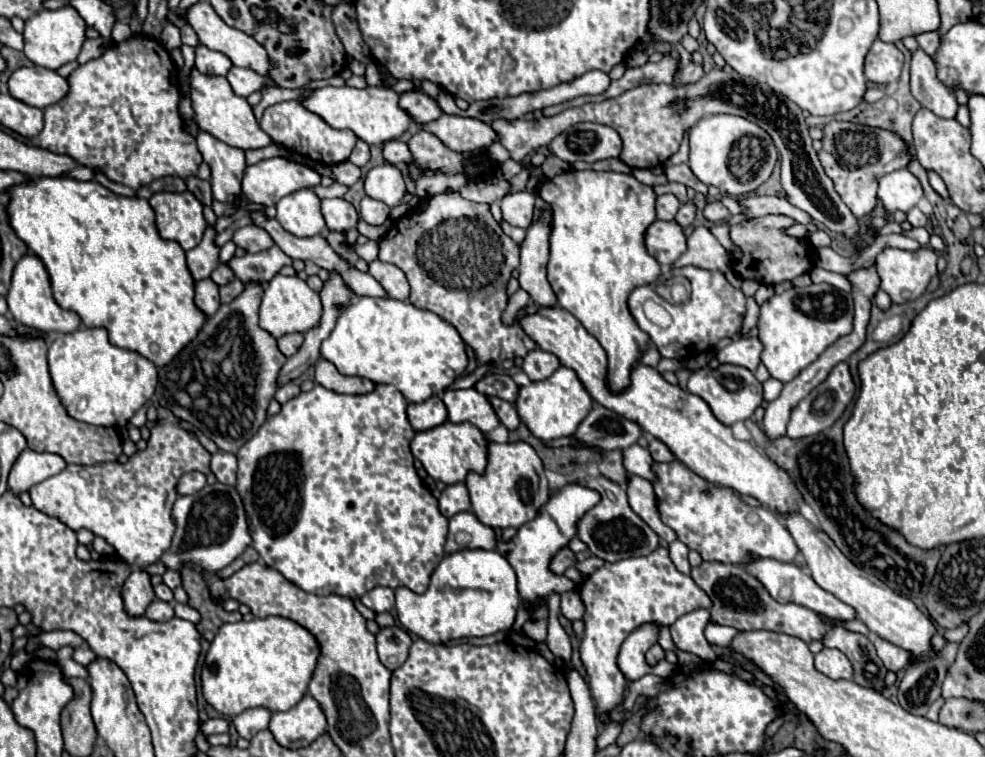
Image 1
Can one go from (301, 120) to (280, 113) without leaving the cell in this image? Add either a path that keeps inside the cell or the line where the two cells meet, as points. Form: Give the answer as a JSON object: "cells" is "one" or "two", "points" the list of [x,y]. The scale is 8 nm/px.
{"cells":"one","points":[[291,109]]}

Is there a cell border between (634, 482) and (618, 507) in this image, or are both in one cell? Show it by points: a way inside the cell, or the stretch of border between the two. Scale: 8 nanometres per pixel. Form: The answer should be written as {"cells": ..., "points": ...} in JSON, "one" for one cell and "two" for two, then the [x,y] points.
{"cells":"two","points":[[625,487],[628,504],[633,513],[636,513],[646,522],[656,532],[659,539]]}

